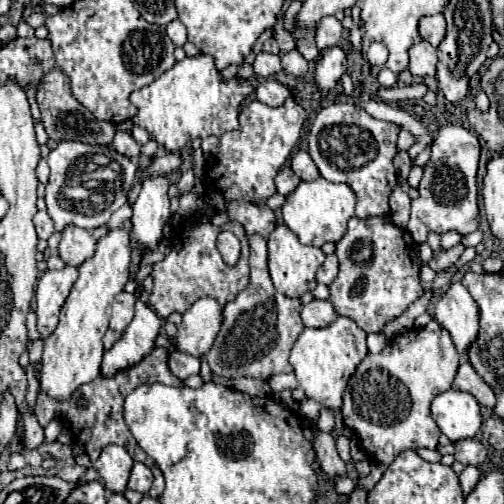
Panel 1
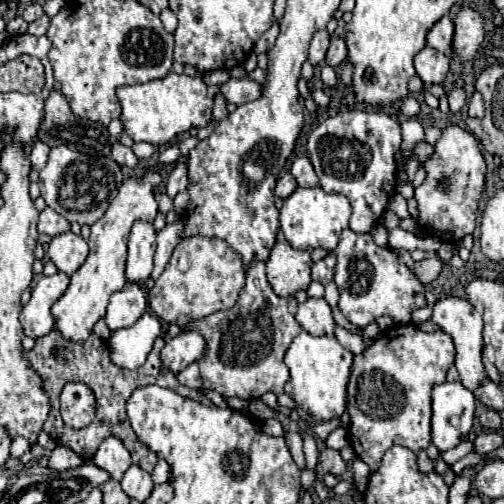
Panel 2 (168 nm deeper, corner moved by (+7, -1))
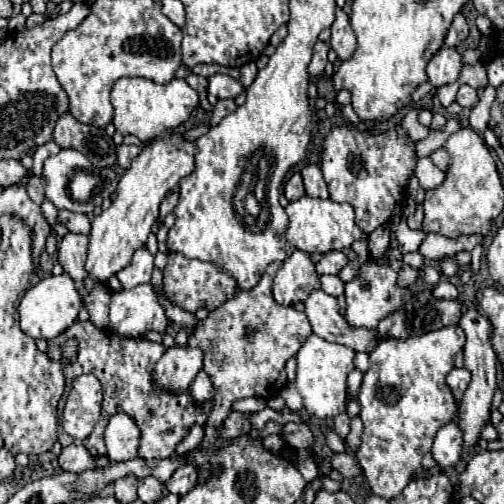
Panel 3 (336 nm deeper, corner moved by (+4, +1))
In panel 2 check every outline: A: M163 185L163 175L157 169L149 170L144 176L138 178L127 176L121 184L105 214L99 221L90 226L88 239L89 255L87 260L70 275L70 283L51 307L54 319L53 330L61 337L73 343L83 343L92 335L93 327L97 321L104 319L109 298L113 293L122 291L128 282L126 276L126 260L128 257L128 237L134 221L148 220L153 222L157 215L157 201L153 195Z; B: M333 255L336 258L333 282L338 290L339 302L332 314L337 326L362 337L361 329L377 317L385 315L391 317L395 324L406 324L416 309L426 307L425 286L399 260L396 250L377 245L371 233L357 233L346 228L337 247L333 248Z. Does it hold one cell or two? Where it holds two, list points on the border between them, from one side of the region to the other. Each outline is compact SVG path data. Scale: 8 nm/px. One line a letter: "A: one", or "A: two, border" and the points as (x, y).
A: one
B: two, border (338, 305), (340, 312), (350, 322), (361, 328)

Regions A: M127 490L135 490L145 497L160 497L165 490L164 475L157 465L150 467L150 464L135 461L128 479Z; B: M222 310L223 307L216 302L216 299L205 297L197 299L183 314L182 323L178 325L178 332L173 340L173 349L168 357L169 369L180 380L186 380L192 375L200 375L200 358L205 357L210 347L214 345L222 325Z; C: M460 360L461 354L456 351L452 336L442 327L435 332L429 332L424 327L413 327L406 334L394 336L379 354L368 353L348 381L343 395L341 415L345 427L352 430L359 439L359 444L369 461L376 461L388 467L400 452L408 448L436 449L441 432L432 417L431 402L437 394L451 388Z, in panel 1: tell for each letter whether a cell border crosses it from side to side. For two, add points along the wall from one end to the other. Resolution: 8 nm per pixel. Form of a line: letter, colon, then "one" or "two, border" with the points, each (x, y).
A: two, border (151, 467), (153, 479), (146, 494)
B: two, border (173, 349), (175, 348), (199, 358)
C: one

